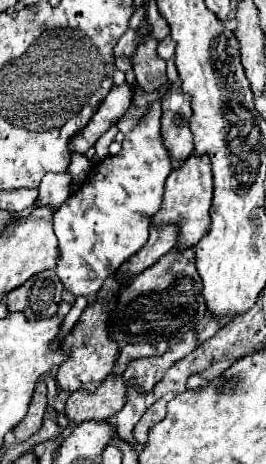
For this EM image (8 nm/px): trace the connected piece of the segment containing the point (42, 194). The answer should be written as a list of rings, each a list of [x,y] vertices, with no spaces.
[[[45,174],[39,184],[39,196],[35,200],[35,208],[51,208],[57,210],[71,194],[71,176],[63,174]]]

